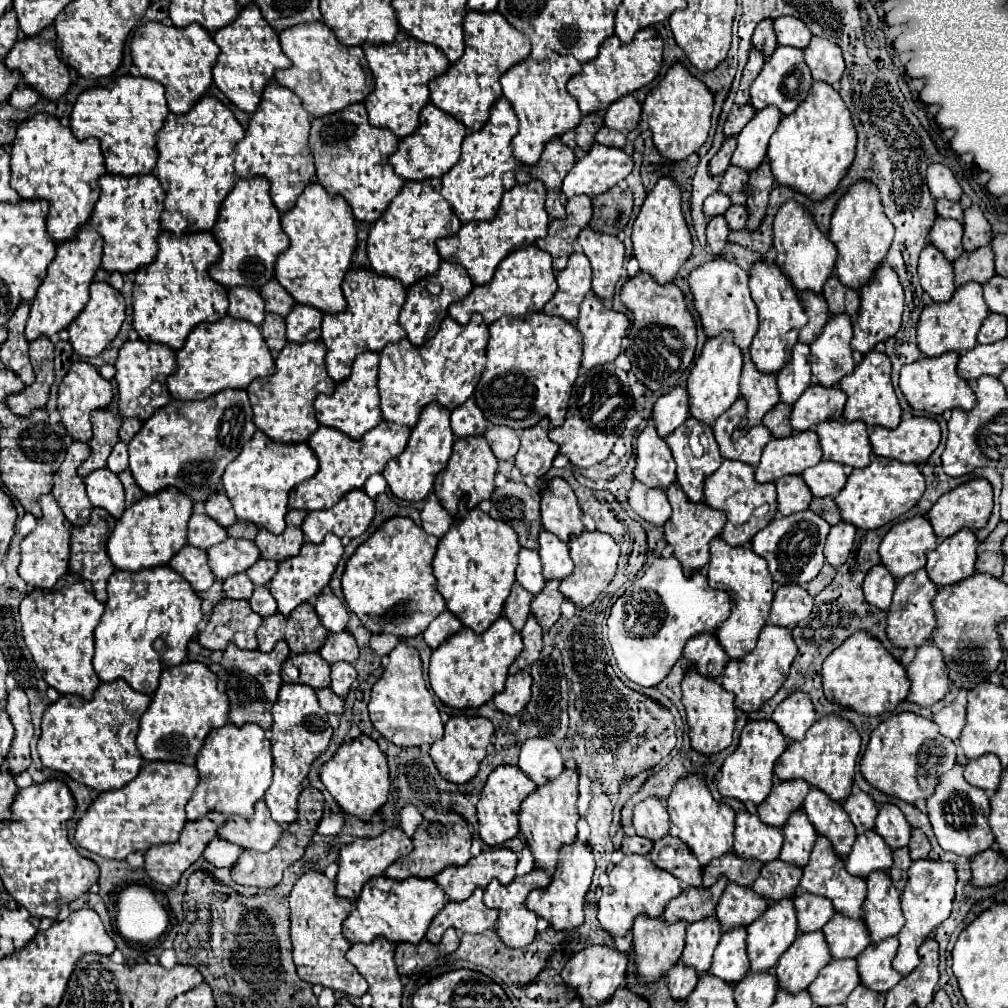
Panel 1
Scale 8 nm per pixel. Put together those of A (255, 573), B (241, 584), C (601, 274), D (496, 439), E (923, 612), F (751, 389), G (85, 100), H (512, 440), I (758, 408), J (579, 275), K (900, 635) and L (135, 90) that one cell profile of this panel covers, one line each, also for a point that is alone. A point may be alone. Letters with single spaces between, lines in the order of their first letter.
A
B
C
D H
E K
F I
G L
J

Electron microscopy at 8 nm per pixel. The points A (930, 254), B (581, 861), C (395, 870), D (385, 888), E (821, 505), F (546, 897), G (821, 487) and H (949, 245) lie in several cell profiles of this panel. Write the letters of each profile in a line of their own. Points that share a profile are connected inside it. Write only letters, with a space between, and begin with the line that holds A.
A
B F
C
D
E
G
H

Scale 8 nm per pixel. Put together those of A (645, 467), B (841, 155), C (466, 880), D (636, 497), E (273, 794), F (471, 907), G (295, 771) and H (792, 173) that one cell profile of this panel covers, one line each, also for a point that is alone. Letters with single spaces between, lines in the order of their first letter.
A
B H
C
D
E G
F

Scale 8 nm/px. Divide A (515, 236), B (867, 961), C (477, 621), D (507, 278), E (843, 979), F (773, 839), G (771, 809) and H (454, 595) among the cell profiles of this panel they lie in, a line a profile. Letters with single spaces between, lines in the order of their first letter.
A
B
C H
D
E
F
G

